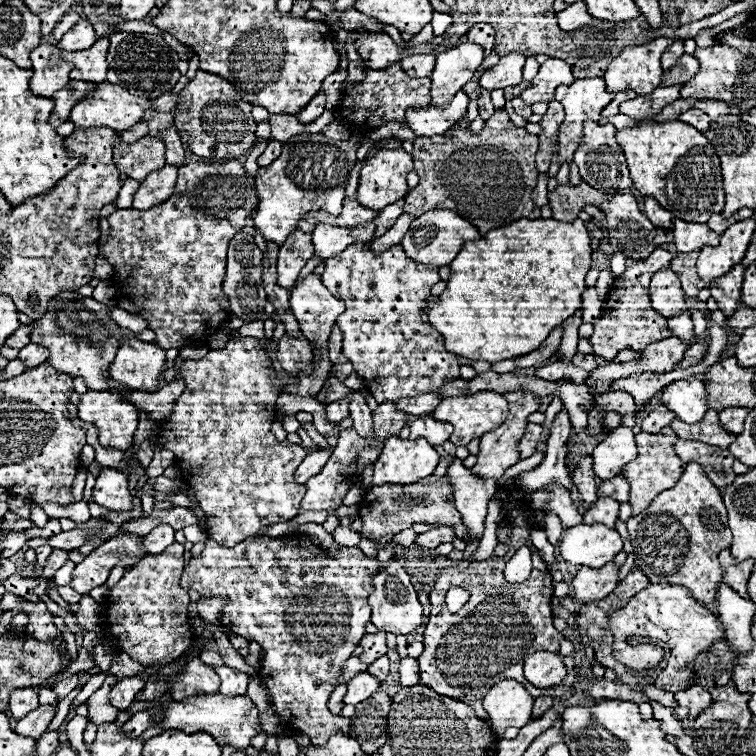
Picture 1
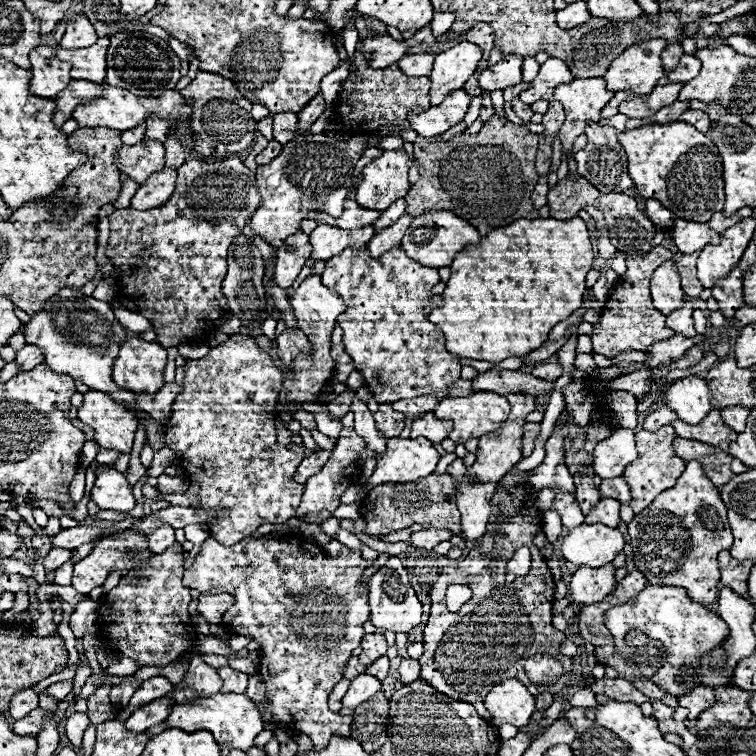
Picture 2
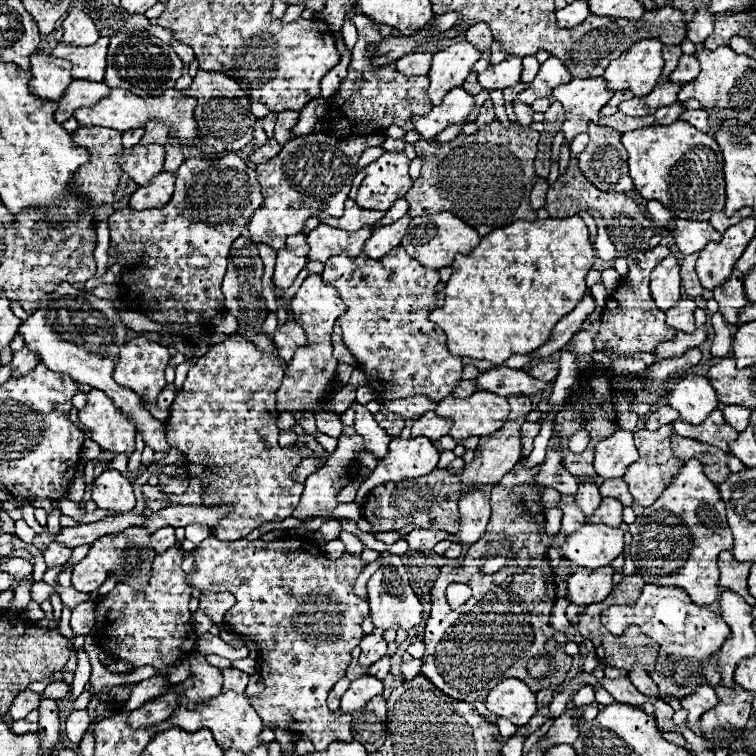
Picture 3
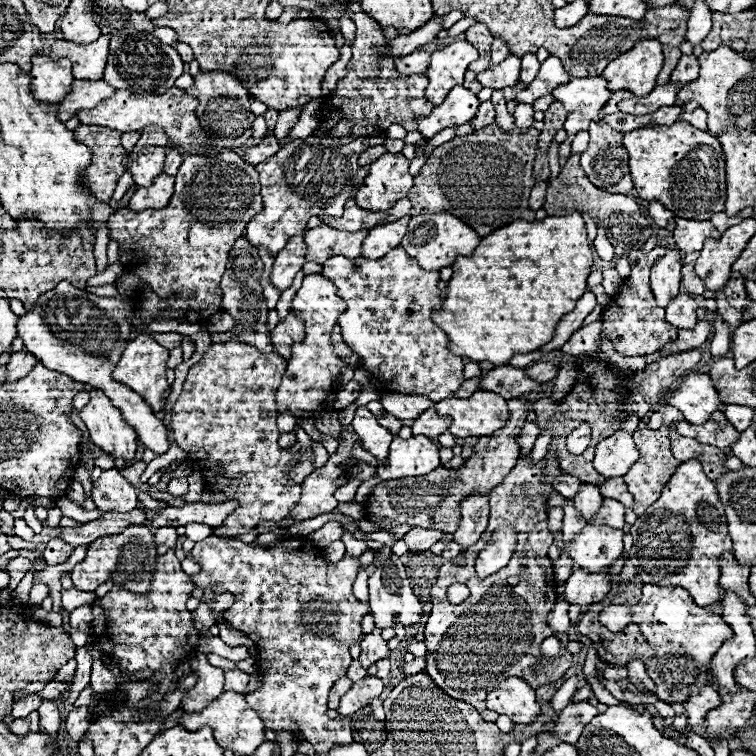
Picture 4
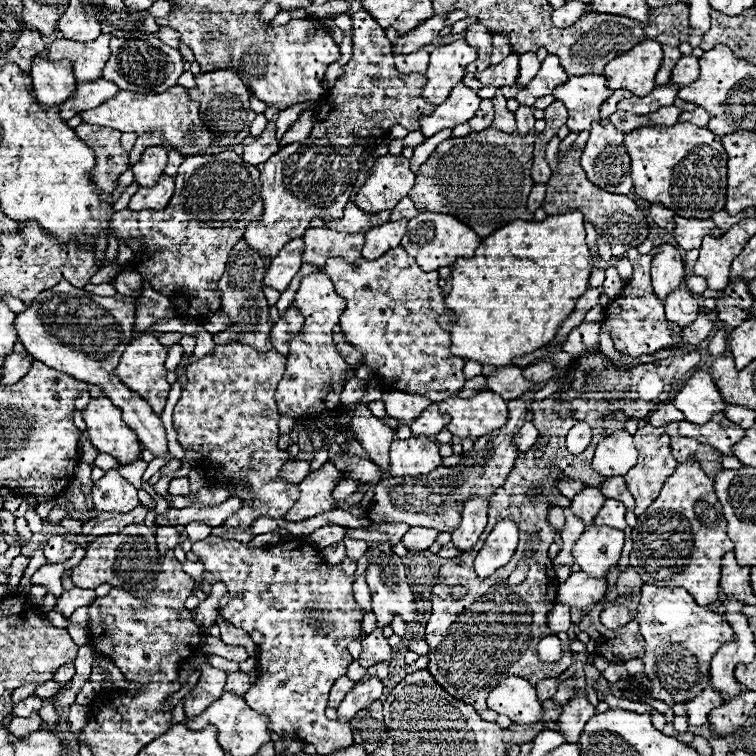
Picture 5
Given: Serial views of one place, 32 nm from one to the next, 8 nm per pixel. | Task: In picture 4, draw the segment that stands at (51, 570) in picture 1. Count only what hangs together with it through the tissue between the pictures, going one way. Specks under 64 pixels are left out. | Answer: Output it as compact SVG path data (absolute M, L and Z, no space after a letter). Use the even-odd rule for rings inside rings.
M52 538L48 544L46 544L46 550L42 552L44 554L44 560L48 566L56 566L56 564L62 564L70 558L74 546L62 542L60 538Z

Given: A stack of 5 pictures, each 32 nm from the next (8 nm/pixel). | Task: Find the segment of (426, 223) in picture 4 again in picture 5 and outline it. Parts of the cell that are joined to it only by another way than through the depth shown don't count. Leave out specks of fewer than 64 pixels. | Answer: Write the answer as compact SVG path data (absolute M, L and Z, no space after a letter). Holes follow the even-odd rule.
M428 212L414 216L408 224L406 236L402 238L404 250L412 254L412 258L416 258L422 270L438 270L450 266L458 256L464 258L470 256L480 242L482 238L472 228L464 226L464 222L460 222L458 218L452 218L448 214L428 214Z

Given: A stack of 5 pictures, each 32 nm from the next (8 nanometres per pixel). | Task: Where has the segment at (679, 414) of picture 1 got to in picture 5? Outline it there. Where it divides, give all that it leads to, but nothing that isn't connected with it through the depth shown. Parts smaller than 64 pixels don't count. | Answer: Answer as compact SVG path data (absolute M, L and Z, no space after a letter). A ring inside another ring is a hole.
M710 372L692 374L670 402L682 410L692 424L704 424L712 414L726 410L726 402L720 398Z

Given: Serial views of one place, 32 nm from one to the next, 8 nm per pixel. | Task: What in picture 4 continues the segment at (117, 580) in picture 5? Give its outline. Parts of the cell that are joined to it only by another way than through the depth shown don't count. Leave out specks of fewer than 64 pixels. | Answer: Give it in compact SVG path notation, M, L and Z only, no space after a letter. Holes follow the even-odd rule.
M128 526L122 534L112 534L112 536L102 536L96 538L88 546L86 558L74 566L72 582L76 590L82 592L94 592L102 582L114 580L114 584L124 584L130 586L130 590L144 592L148 590L148 582L152 580L150 570L156 562L156 548L152 546L152 534L146 526Z

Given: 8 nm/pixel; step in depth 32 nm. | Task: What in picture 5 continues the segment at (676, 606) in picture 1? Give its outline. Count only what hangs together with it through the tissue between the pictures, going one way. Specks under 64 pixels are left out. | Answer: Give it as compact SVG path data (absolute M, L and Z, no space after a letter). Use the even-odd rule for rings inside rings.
M644 584L636 608L636 620L646 644L646 654L640 660L644 662L644 672L652 682L648 696L666 702L668 706L688 702L688 698L694 698L704 690L704 686L708 686L712 656L724 642L734 638L724 616L698 606L684 588Z

